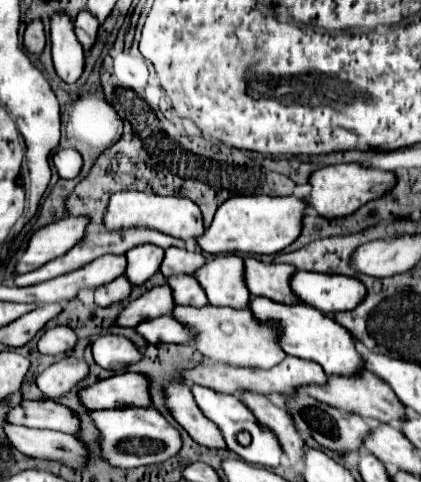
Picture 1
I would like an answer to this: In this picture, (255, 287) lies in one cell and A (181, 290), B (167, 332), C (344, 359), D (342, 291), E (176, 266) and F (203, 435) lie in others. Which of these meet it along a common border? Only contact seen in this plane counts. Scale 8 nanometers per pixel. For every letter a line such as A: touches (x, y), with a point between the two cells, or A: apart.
A: apart
B: apart
C: touches (275, 301)
D: touches (291, 287)
E: apart
F: apart

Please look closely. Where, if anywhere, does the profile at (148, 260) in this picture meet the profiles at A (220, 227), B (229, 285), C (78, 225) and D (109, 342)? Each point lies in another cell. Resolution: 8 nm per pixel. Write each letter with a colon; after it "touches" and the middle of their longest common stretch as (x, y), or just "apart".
A: apart
B: apart
C: apart
D: apart

